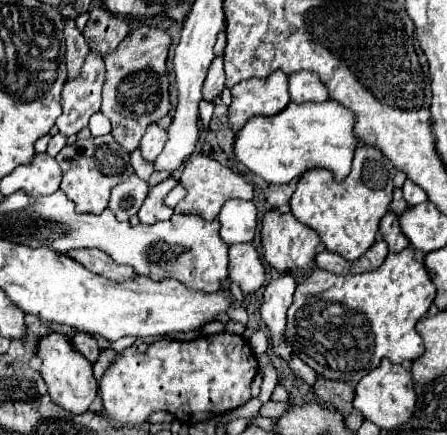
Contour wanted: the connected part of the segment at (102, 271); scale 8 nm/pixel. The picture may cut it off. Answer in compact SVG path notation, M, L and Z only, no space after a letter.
M75 249L75 251L69 251L67 255L77 259L89 271L99 273L99 275L113 279L113 281L127 281L131 277L137 277L135 269L131 269L129 265L115 263L105 251L99 251L99 249Z

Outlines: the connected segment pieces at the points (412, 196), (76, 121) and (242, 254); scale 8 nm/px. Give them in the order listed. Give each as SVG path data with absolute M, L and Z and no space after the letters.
M407 179L405 185L403 185L403 195L405 195L405 201L407 201L409 205L419 205L419 203L427 201L427 193L425 193L419 185L411 183L409 179Z
M89 53L81 75L73 81L67 81L61 93L63 113L57 119L59 133L65 137L77 135L93 113L101 107L101 87L105 81L105 65L103 59L95 53Z
M253 243L229 245L229 279L245 293L255 293L265 283L265 267Z

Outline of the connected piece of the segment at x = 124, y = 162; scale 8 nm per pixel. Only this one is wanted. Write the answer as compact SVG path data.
M111 135L77 139L73 145L63 147L63 151L59 151L55 159L63 171L61 191L75 203L79 213L105 211L111 187L115 187L115 183L123 183L123 179L133 175L129 153Z

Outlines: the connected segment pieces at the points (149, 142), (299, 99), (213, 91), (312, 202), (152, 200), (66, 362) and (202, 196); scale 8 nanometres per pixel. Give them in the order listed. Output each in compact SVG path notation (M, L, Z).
M155 123L149 125L145 135L143 135L143 139L141 139L141 145L139 145L139 151L141 151L143 159L153 163L159 157L159 153L163 151L165 141L167 141L167 131L157 127Z
M299 71L289 75L289 95L291 101L295 103L305 103L305 101L327 101L327 89L323 83L311 73L311 71Z
M219 55L213 59L207 79L203 83L203 99L211 101L211 99L219 97L223 87L225 87L225 71L223 71L223 55Z
M359 145L355 149L351 173L343 181L337 181L331 171L321 167L305 171L291 197L291 213L301 223L315 229L329 251L339 253L347 261L355 261L377 239L379 219L389 211L395 173L391 161L377 147Z
M169 177L169 179L161 181L159 185L155 185L155 187L149 191L143 207L141 207L139 213L137 213L141 223L157 223L157 221L165 221L165 219L169 219L169 217L173 215L173 209L169 209L167 205L163 205L163 199L165 199L165 195L167 195L175 185L177 185L177 179L175 179L175 177Z
M51 333L49 337L43 337L39 341L37 357L43 361L41 377L47 383L51 399L71 413L85 413L93 403L93 399L97 397L97 381L93 377L91 363L87 363L87 359L83 359L83 355L79 355L73 349L69 339L59 333Z
M191 155L183 167L179 183L185 187L187 197L181 203L177 203L175 213L195 213L207 221L213 221L217 217L221 205L227 199L247 199L247 195L243 193L249 193L249 199L253 199L253 187L241 175L233 173L229 167L223 167L207 155Z

